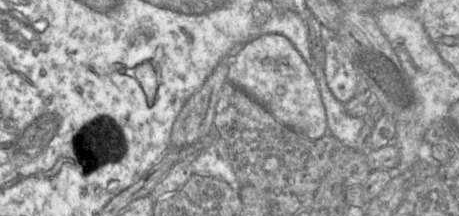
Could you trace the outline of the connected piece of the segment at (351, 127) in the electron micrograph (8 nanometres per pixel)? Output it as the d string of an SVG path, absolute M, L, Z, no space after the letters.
M331 90L326 91L326 96L321 97L326 110L328 133L344 145L357 149L357 139L364 126L364 119L347 115L344 104L335 98Z

